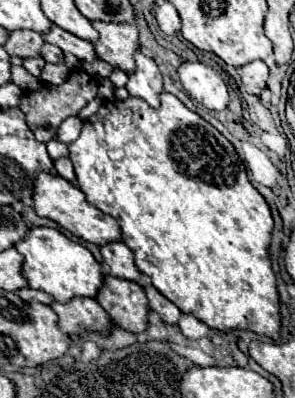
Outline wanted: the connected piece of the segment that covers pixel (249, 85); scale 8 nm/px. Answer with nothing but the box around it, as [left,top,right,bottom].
[238,61,268,95]

